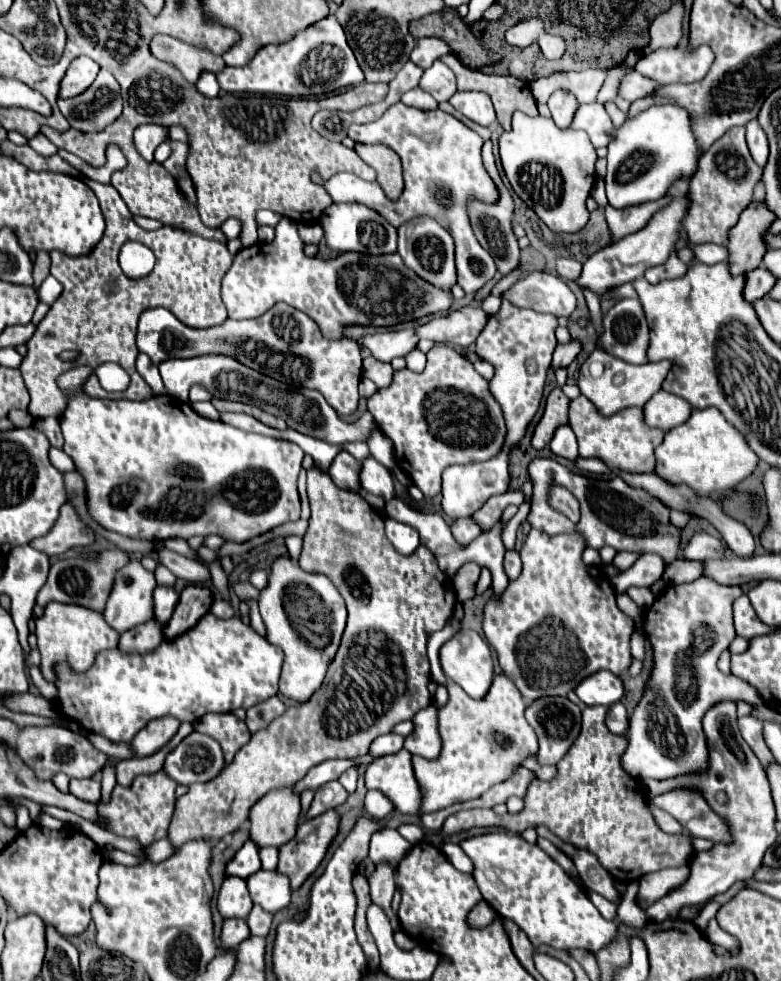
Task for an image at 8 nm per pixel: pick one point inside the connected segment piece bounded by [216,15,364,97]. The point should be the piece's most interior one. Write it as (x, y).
(317, 60)

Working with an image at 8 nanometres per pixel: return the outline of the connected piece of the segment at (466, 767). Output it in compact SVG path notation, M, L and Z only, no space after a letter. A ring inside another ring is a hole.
M504 673L494 675L490 691L482 699L468 697L464 693L464 689L460 689L452 681L448 681L446 687L448 687L450 699L444 707L438 709L438 727L442 741L444 741L442 753L434 761L428 761L424 757L412 757L414 775L416 775L416 781L422 789L422 803L420 803L422 815L440 811L440 809L444 809L448 805L454 805L454 803L460 803L460 801L478 799L484 791L488 791L496 783L502 783L502 781L510 779L514 775L514 771L518 767L522 767L522 761L526 761L528 757L534 757L536 751L538 751L538 741L536 741L534 729L524 719L526 703L522 699L518 687L514 683L510 683L510 679Z

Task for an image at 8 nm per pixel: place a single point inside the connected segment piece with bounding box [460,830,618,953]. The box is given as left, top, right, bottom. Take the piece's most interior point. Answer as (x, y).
(519, 880)

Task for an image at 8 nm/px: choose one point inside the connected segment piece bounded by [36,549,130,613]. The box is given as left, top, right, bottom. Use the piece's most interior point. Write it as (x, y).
(79, 581)

